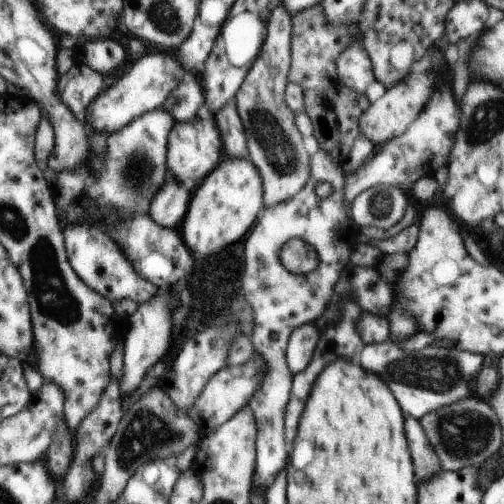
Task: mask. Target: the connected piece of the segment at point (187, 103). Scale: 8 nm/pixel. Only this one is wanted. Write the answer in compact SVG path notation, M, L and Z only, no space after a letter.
M189 76L186 81L180 81L180 84L168 95L162 108L176 123L179 123L196 117L204 104L205 94L202 84L199 84L196 78Z

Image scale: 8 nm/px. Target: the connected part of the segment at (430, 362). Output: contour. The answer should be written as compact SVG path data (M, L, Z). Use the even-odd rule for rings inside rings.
M390 339L378 344L364 344L364 350L358 356L360 366L384 378L394 398L400 402L404 414L422 418L426 413L438 410L441 406L451 405L460 398L470 396L470 386L483 367L483 356L461 351L456 347L428 345L419 351L409 351L394 345Z

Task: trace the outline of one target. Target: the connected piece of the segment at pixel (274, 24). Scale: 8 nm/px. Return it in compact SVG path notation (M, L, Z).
M282 3L271 11L266 26L262 50L247 72L236 98L237 111L247 134L250 161L259 170L264 206L269 207L298 194L308 182L311 168L302 133L296 126L295 112L285 99L291 69L292 20Z

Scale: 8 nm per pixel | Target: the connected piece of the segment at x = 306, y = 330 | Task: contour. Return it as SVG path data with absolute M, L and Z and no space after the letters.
M314 324L300 326L291 334L286 349L286 358L288 366L294 374L304 370L310 364L318 338L320 338L320 332Z

